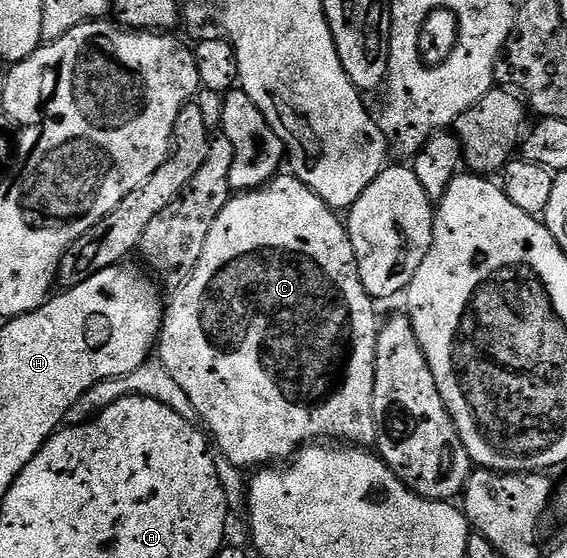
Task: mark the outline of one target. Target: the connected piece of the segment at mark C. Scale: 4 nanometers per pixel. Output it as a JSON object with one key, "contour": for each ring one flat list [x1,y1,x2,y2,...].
{"contour":[[279,174,256,191,243,191,230,198,228,205,220,209,220,217,212,221,212,229,208,229,208,237,204,241,200,261,196,261,196,269,192,269,192,277,188,277,188,281,171,295,174,296,171,299,169,296,162,317,162,334,158,336,156,355,168,373,172,373,172,381,178,382,180,389,188,393,188,401,192,401,198,419,206,422,205,430,216,447,218,442,217,450,226,458,227,464,235,463,238,467,250,467,249,469,274,465,289,460,303,445,323,437,346,445,370,445,377,440,378,430,372,409,376,341,380,326,380,318,374,312,376,303,360,281,345,222,339,218,334,208,328,206,315,191,293,174]]}

